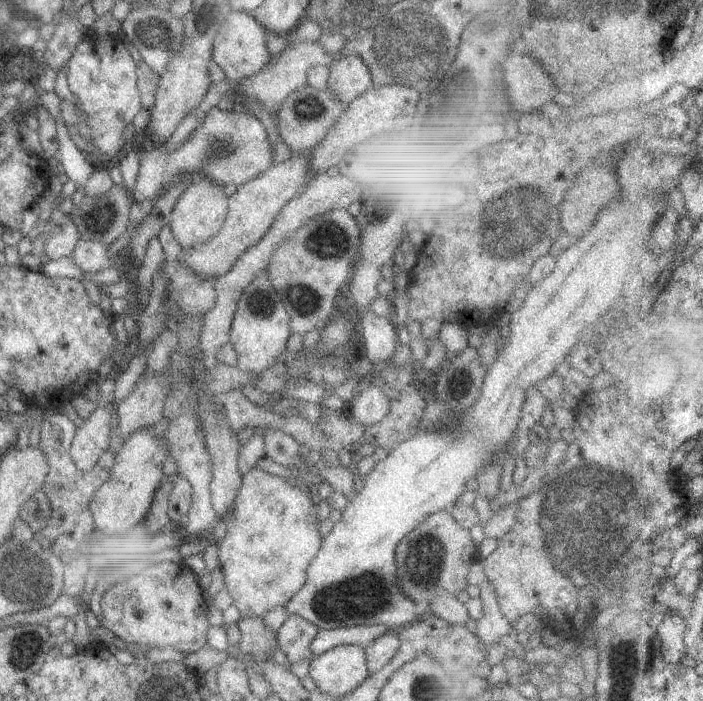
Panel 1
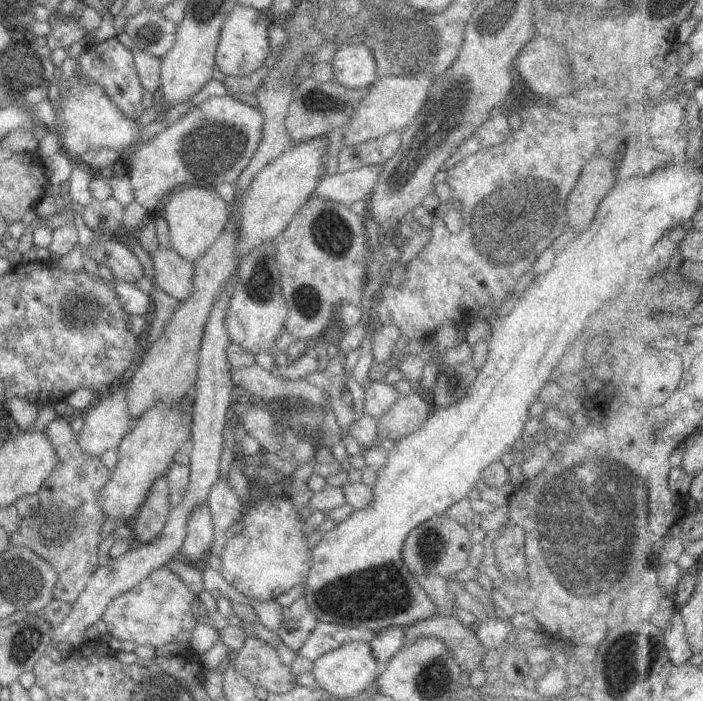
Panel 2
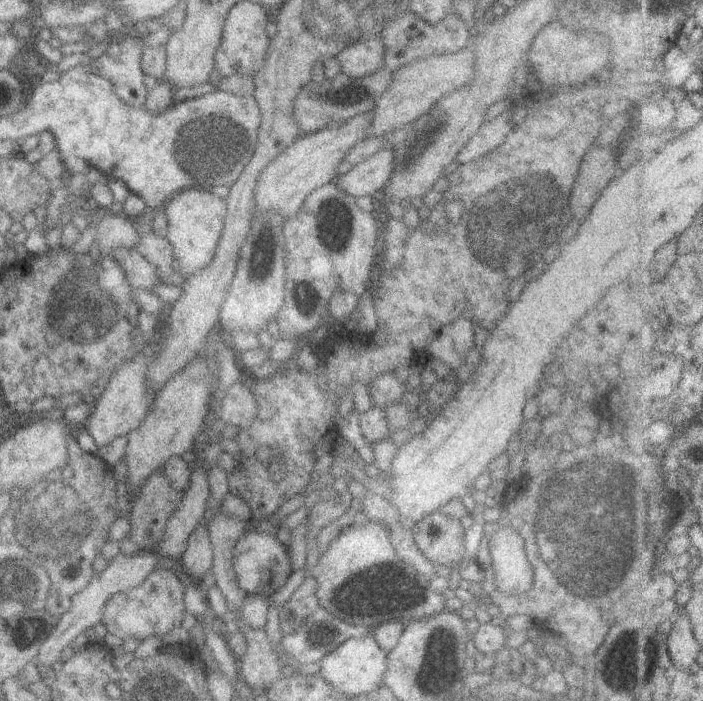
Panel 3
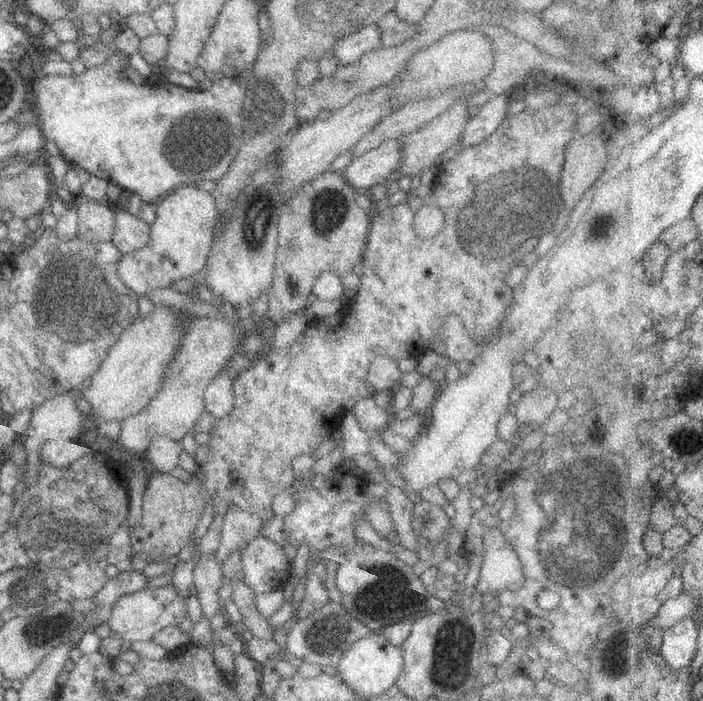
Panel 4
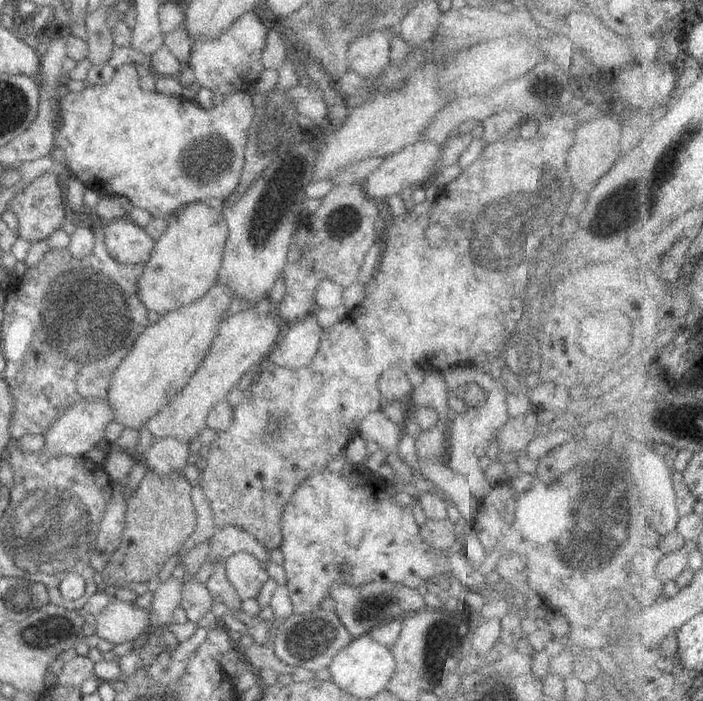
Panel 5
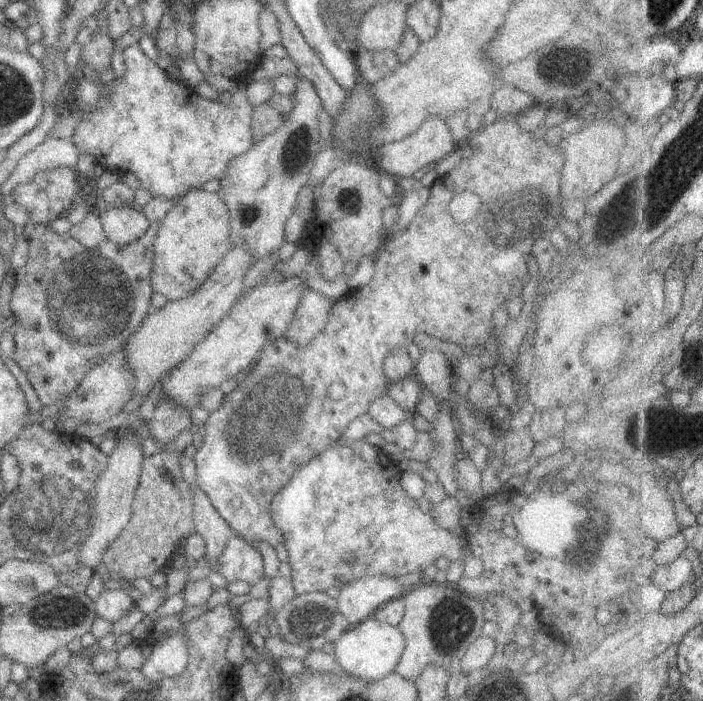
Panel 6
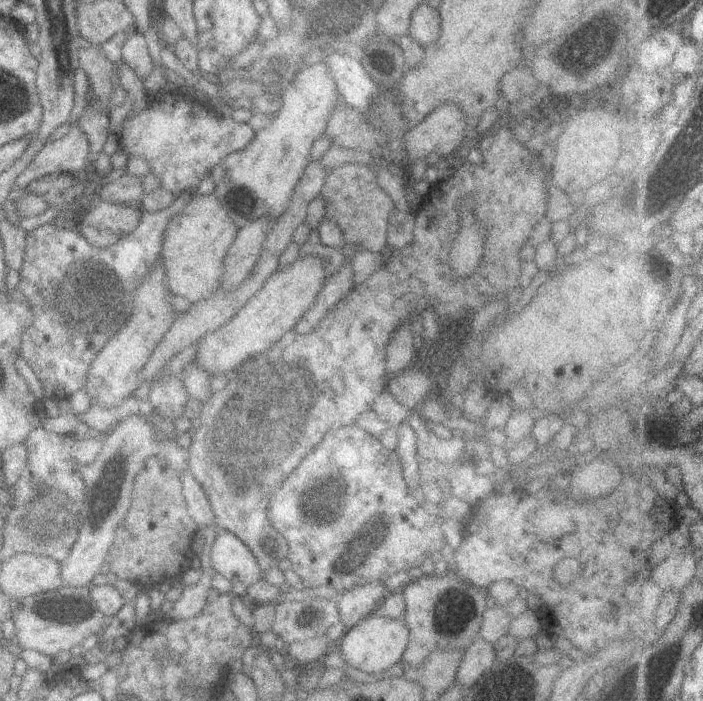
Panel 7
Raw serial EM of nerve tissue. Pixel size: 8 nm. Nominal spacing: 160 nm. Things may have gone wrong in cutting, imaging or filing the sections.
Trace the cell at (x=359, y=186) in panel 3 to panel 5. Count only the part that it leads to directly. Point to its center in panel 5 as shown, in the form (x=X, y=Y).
(x=412, y=167)

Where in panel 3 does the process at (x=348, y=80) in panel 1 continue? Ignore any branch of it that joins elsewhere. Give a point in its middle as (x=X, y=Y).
(x=357, y=61)

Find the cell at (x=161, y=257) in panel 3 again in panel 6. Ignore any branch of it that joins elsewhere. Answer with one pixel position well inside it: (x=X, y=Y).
(x=122, y=225)

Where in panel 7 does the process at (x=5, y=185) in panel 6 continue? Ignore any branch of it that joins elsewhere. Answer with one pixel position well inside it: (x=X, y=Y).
(x=68, y=155)

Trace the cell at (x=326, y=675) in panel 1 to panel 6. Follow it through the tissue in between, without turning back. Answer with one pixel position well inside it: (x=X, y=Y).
(x=370, y=650)

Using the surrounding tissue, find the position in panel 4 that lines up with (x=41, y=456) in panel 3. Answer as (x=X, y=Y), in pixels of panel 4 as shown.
(x=51, y=461)

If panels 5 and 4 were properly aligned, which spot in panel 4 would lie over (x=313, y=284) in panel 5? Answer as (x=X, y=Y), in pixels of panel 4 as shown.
(x=305, y=265)

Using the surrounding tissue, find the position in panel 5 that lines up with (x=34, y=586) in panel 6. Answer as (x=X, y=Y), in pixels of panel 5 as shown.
(x=32, y=600)

